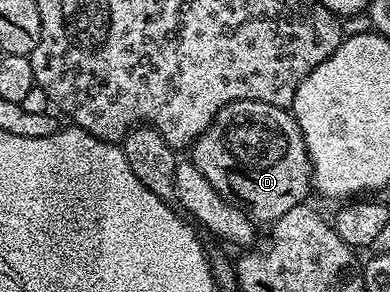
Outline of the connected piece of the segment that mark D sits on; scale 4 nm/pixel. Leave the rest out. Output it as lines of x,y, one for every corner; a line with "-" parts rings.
236,100
235,102
231,102
227,106
223,106
219,109
212,124
209,125
209,129
207,129
198,140
193,141
191,145
191,153
192,152
191,163
199,170
199,174
203,174
203,178
207,178
207,182
211,182
211,186
215,186
215,190
219,195
233,202
237,202
237,199
241,199
242,202
240,201
240,203
243,205
244,211
248,213
258,225
272,225
273,221
283,218
283,214
287,214
287,210
291,210
291,206
299,206
300,204
306,203
307,197
305,197
305,195
311,192
313,167
309,161
307,146
303,142
303,134
299,130
297,119
295,119
289,108
271,106
267,102
259,102
258,100

